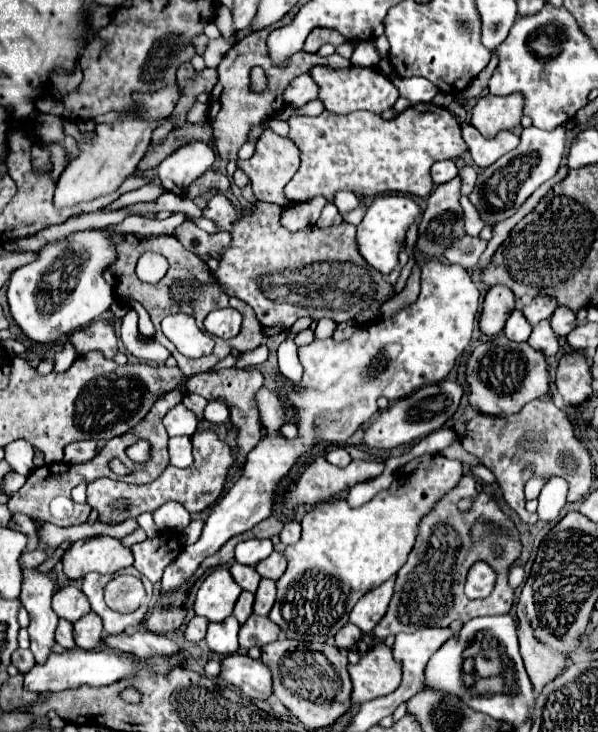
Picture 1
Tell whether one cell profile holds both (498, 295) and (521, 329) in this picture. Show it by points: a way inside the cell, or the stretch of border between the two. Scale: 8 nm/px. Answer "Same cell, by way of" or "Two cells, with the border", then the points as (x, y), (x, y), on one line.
Two cells, with the border (502, 333), (503, 328), (505, 327), (505, 324), (507, 323), (509, 316), (511, 315), (511, 312), (514, 312), (518, 307)

